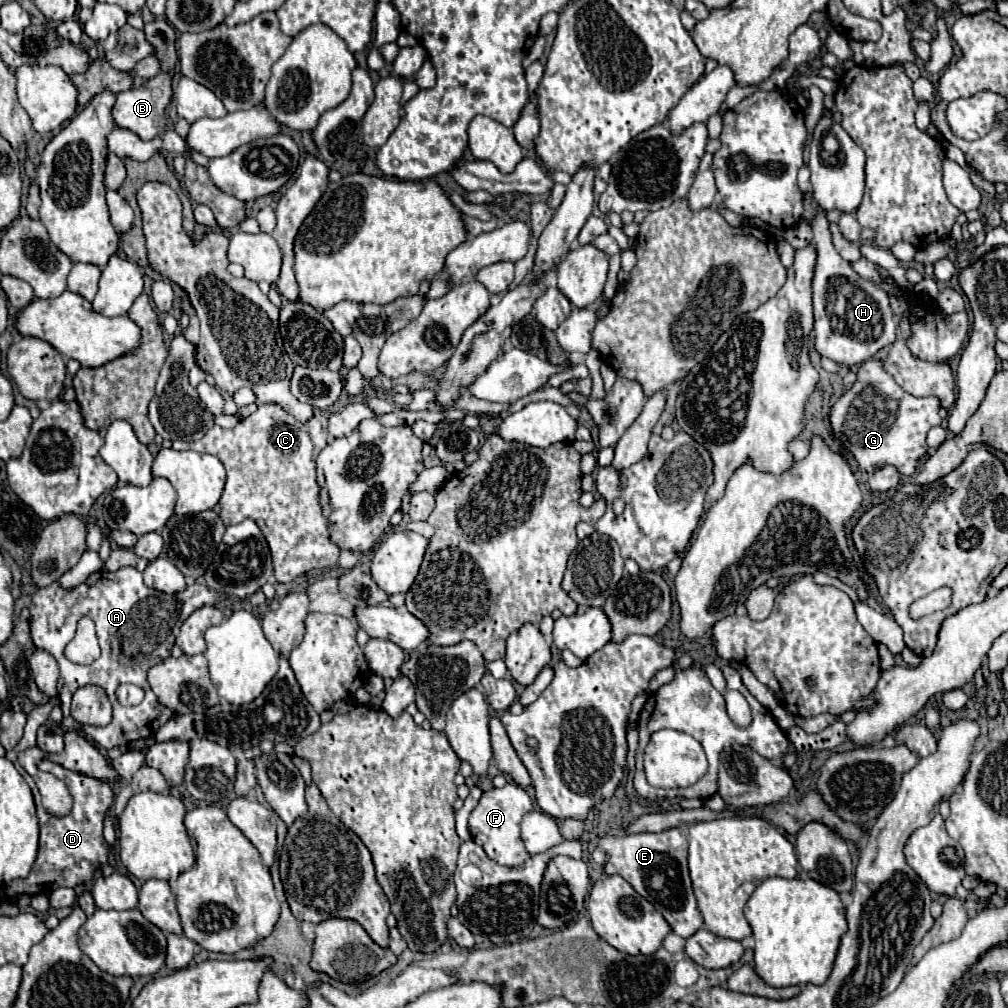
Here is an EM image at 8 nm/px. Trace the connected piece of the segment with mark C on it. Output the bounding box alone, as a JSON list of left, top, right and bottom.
[174,404,340,582]

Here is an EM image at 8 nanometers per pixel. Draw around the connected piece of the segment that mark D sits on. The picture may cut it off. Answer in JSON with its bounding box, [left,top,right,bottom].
[6,696,114,902]

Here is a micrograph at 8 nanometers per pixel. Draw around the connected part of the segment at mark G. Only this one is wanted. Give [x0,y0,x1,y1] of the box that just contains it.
[830,360,942,474]

